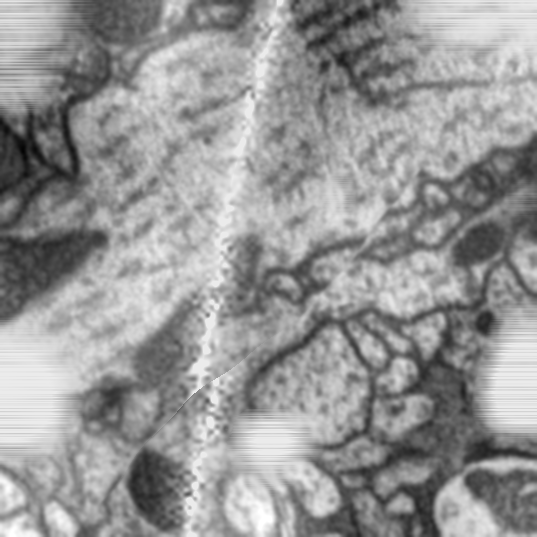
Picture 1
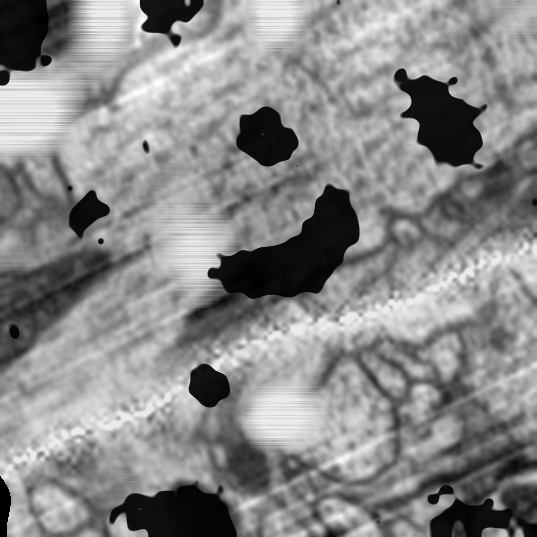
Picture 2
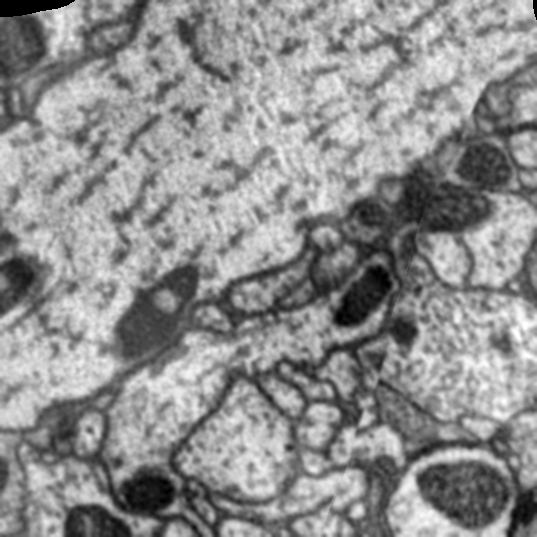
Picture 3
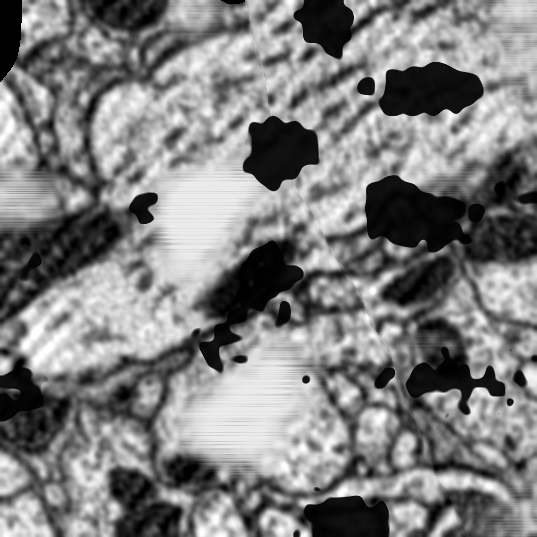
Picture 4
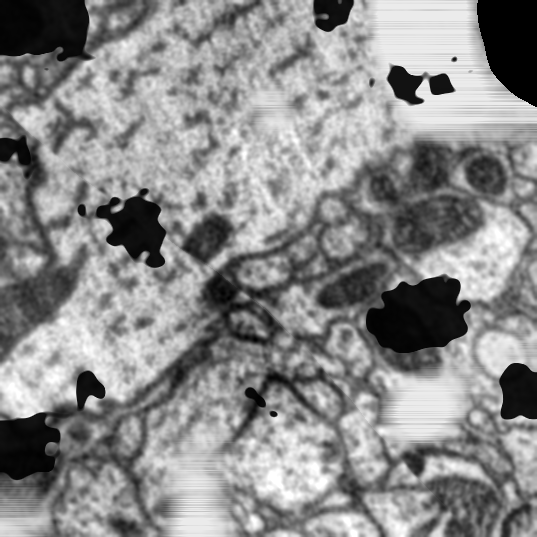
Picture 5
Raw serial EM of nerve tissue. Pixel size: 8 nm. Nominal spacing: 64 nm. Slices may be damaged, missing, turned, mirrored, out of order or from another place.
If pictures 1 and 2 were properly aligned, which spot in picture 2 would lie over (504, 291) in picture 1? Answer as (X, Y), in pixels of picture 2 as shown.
(514, 304)

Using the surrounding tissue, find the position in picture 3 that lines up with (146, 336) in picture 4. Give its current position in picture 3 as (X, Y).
(77, 373)

